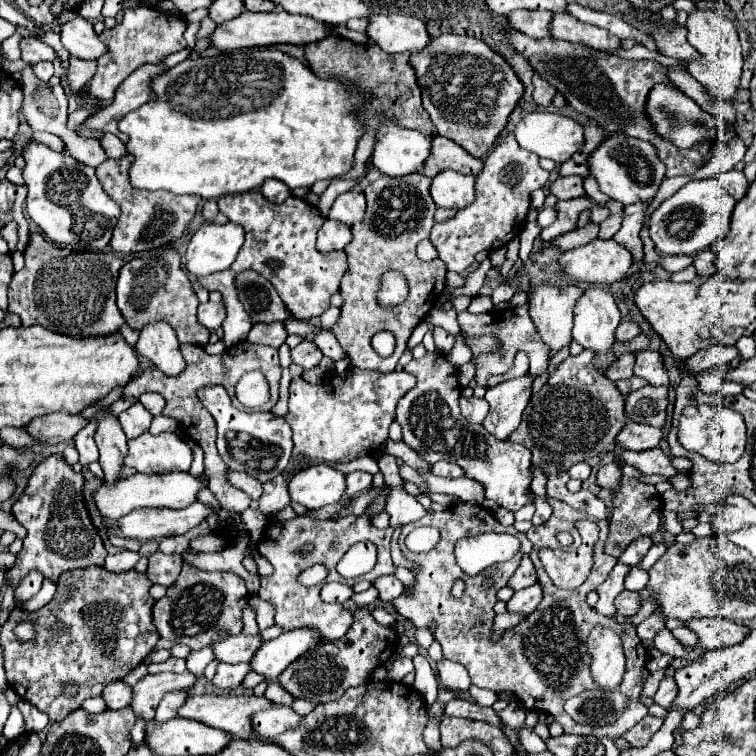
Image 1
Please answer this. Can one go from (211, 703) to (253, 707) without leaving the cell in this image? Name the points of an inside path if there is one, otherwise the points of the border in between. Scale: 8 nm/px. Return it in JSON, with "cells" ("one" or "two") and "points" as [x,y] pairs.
{"cells":"one","points":[[231,712]]}

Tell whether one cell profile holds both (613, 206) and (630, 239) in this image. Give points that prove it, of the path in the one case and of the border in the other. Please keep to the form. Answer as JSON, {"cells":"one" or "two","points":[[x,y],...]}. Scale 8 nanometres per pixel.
{"cells":"two","points":[[612,239],[612,236],[614,236],[614,234],[616,234],[616,232],[618,232],[620,228],[622,228],[622,220],[624,220],[625,207]]}

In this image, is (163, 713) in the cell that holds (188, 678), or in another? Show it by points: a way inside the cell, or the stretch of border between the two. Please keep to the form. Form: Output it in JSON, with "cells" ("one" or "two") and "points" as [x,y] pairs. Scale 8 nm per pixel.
{"cells":"two","points":[[153,721],[155,711],[158,709],[160,702],[167,695],[170,695],[171,693],[178,693],[181,691],[189,691]]}

